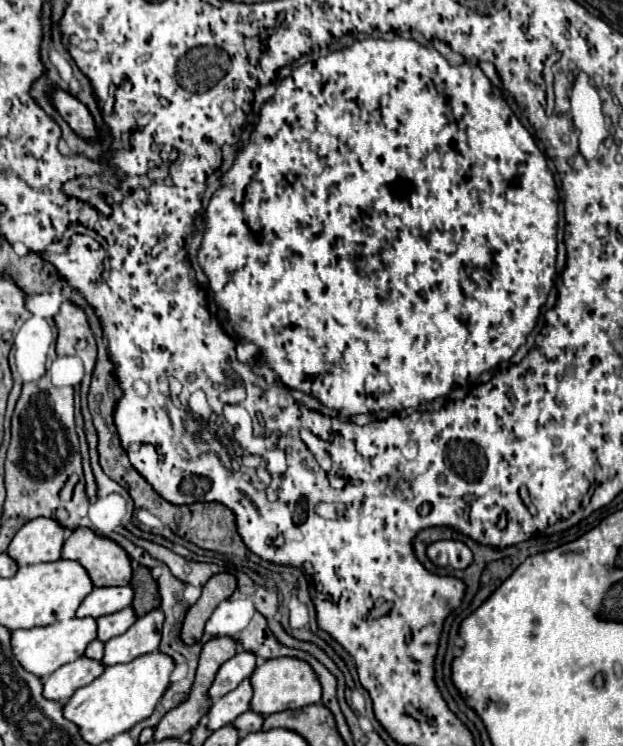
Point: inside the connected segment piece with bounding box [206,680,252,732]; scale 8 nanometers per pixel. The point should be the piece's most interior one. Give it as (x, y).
(222, 712)

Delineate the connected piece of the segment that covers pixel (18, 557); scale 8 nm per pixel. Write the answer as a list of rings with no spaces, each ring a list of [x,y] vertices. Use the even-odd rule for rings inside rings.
[[[36,518],[24,524],[8,546],[8,556],[18,564],[56,562],[64,544],[64,528],[50,518]]]

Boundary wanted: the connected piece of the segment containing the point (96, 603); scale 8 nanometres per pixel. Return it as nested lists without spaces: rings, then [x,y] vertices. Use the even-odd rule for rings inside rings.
[[[122,586],[122,588],[94,588],[80,608],[76,610],[78,618],[100,618],[114,614],[118,610],[124,610],[126,606],[132,604],[132,588]]]

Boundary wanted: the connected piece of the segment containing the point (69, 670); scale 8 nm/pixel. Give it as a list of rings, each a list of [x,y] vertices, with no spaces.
[[[82,656],[80,660],[64,664],[56,672],[52,672],[50,676],[46,676],[42,680],[42,684],[44,684],[42,696],[46,700],[66,702],[78,688],[90,684],[102,672],[104,672],[104,666],[100,662]]]

